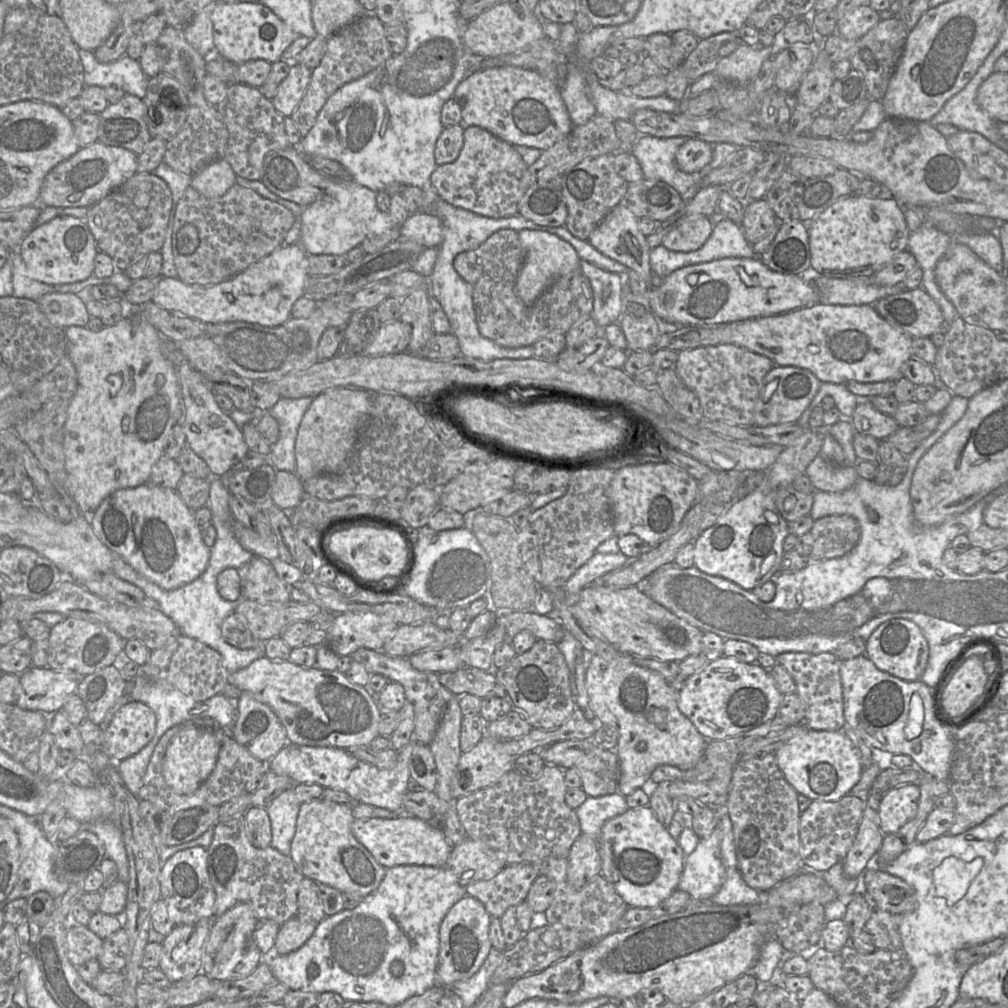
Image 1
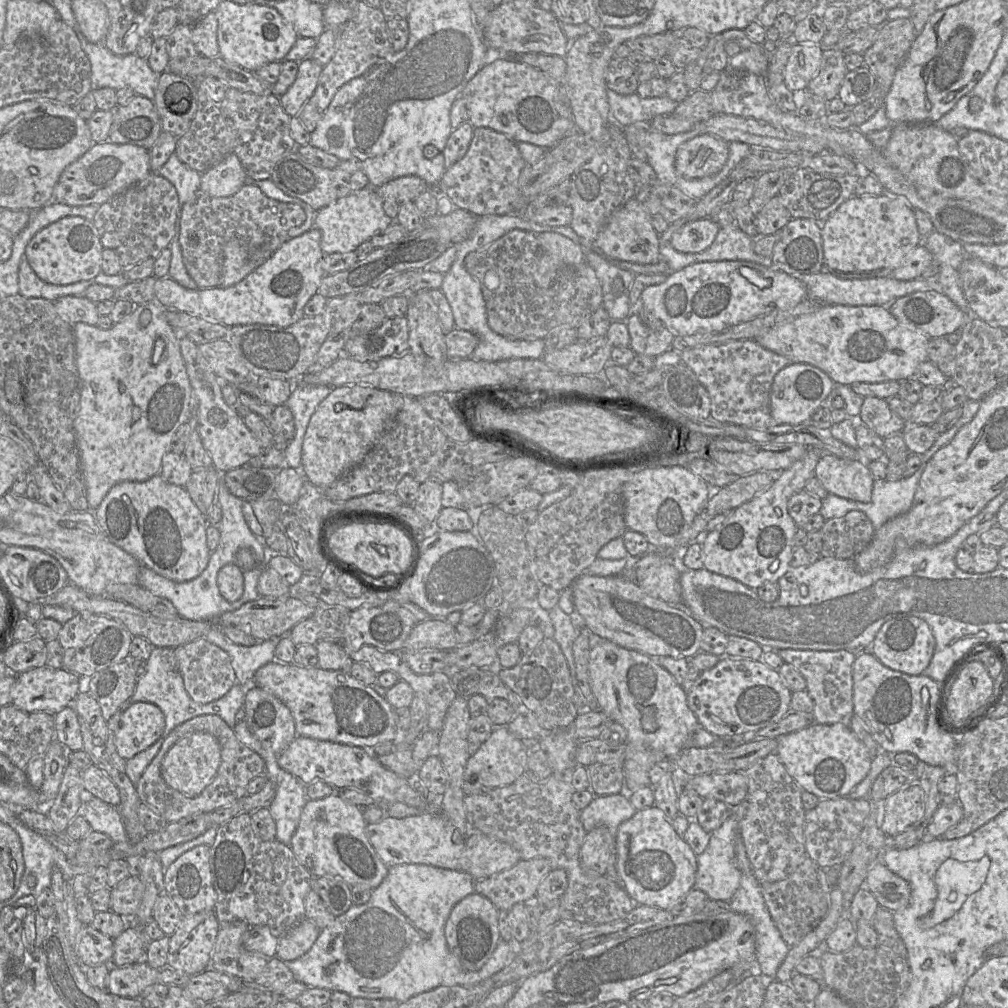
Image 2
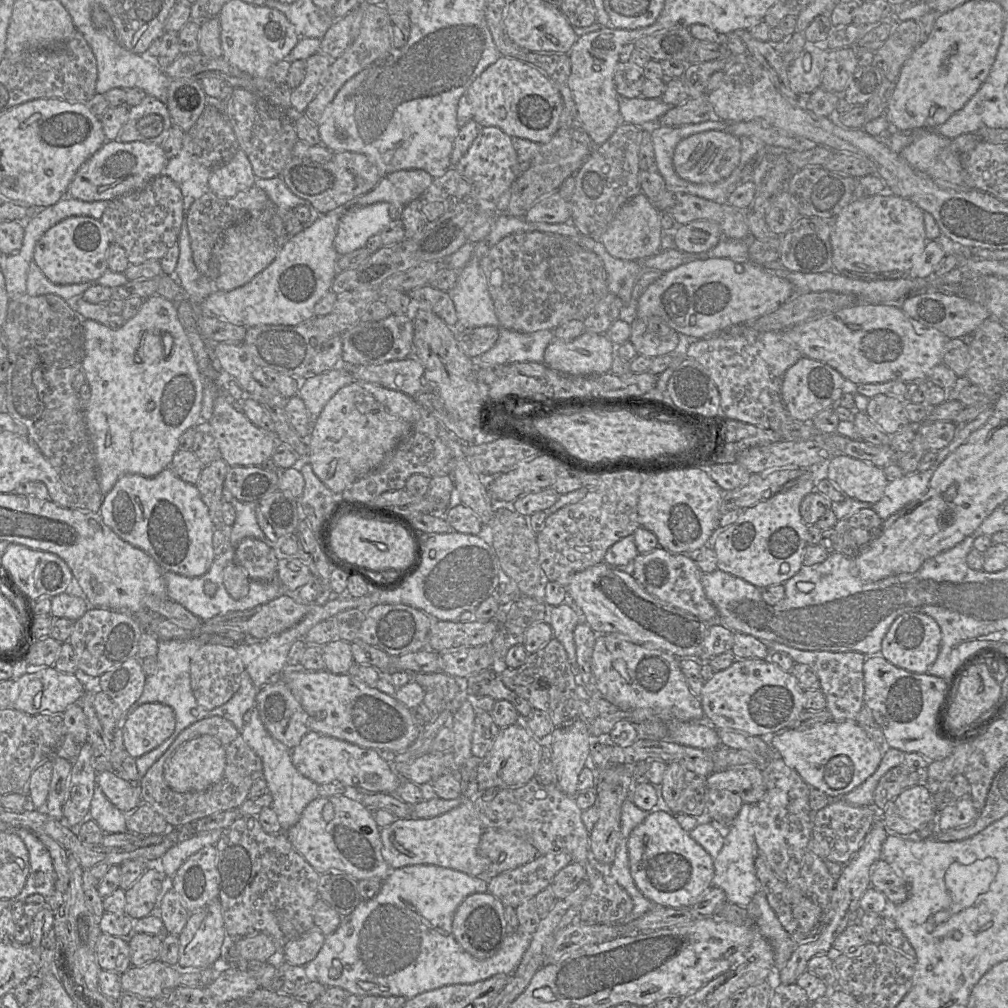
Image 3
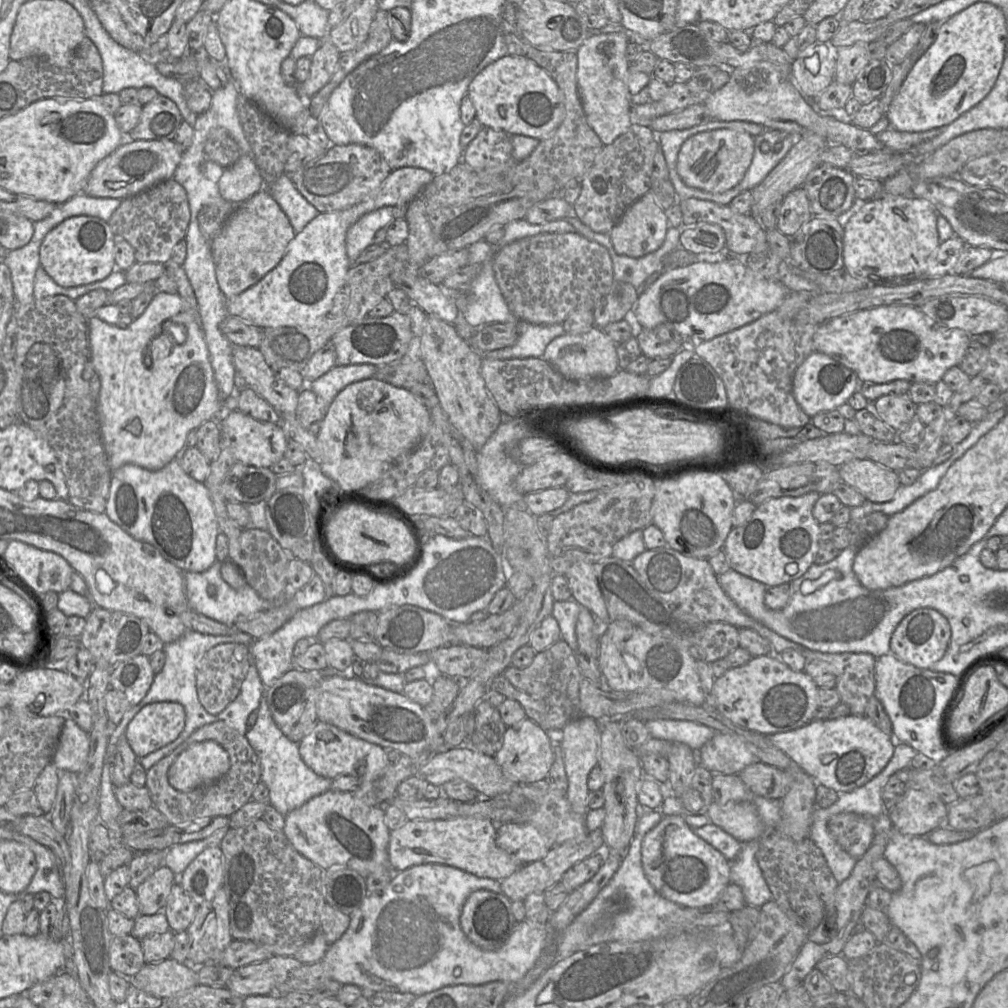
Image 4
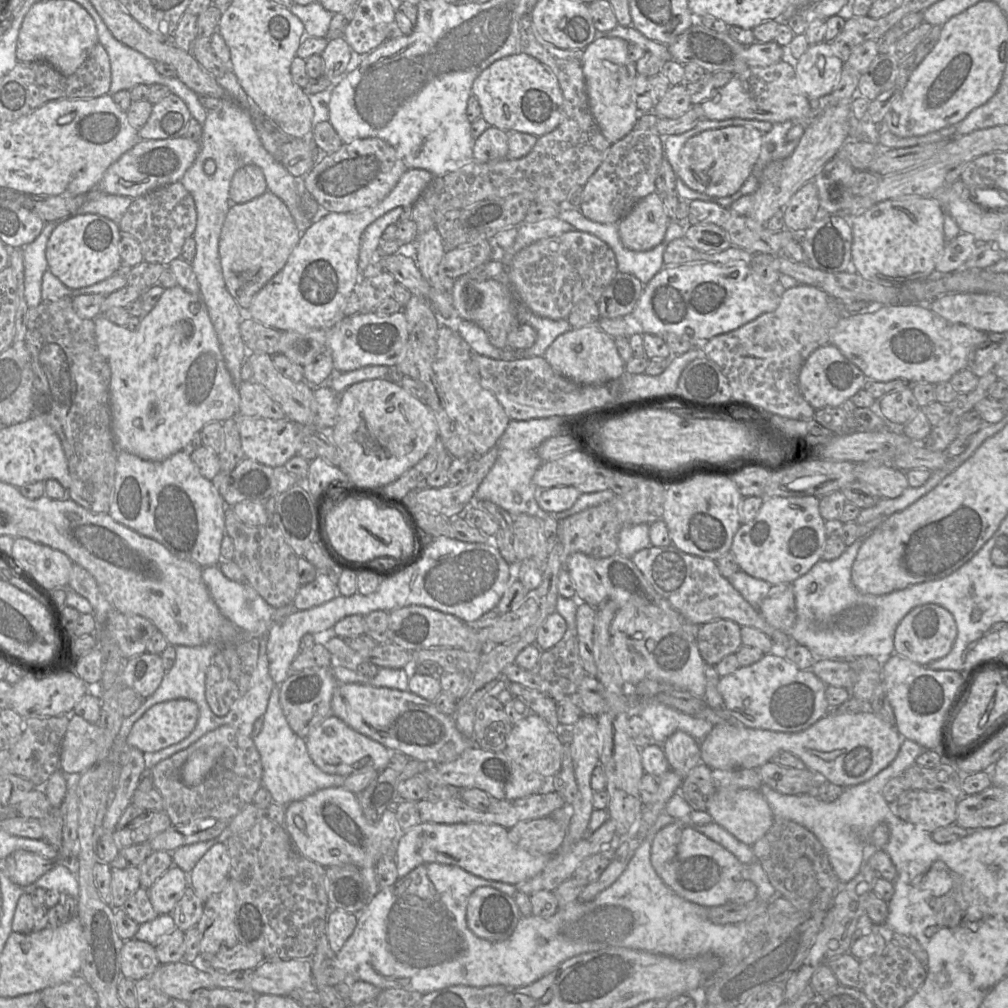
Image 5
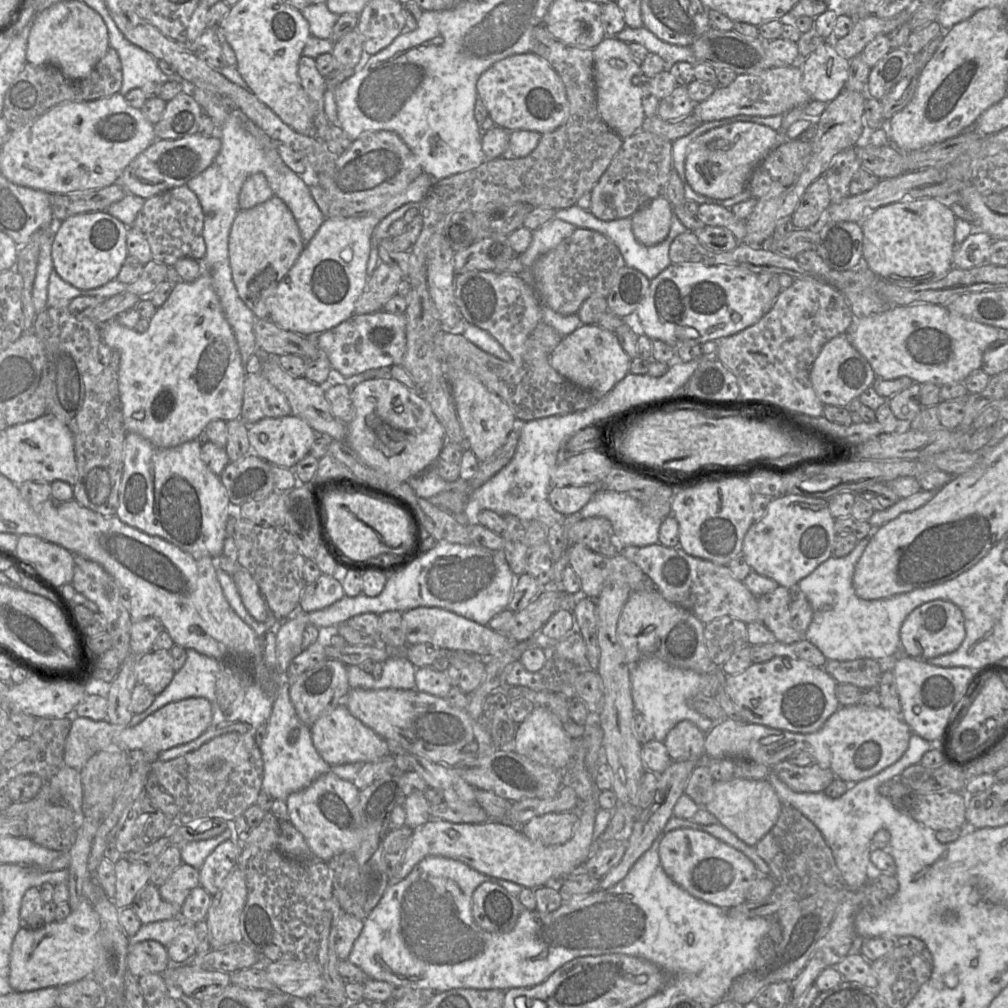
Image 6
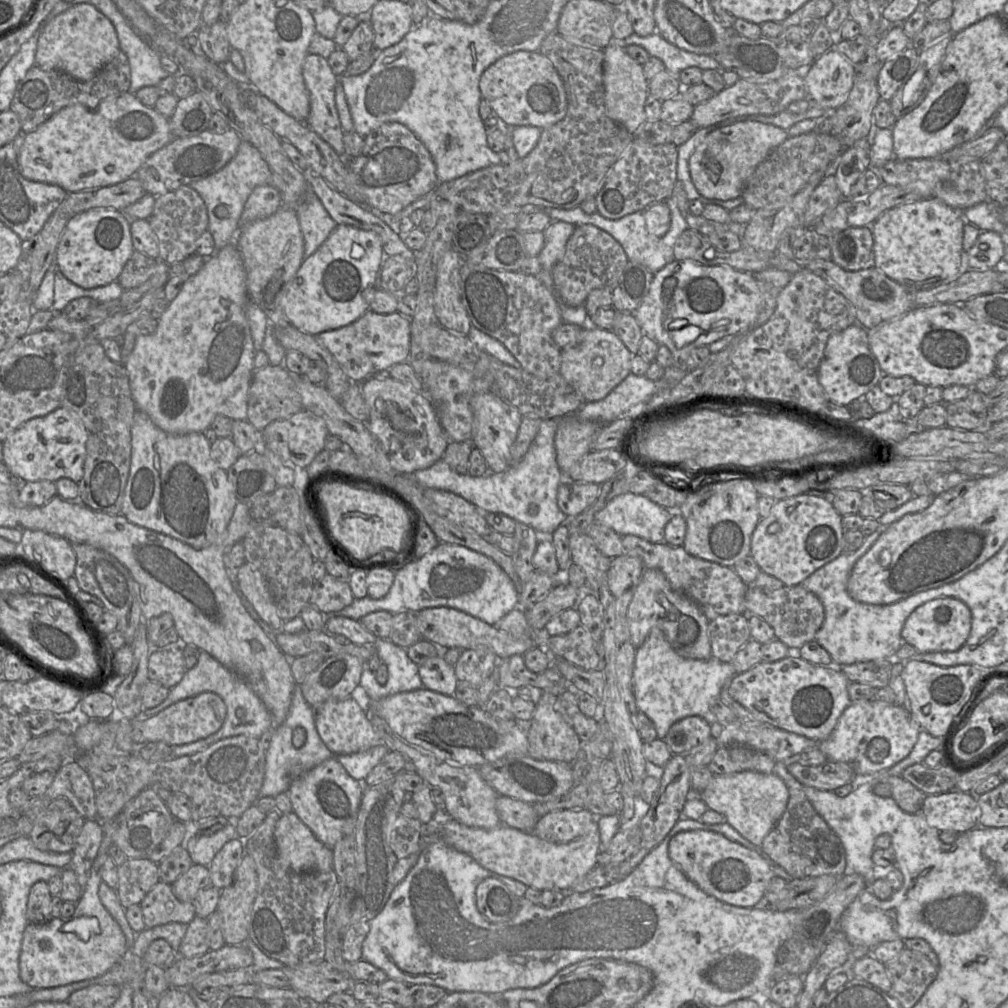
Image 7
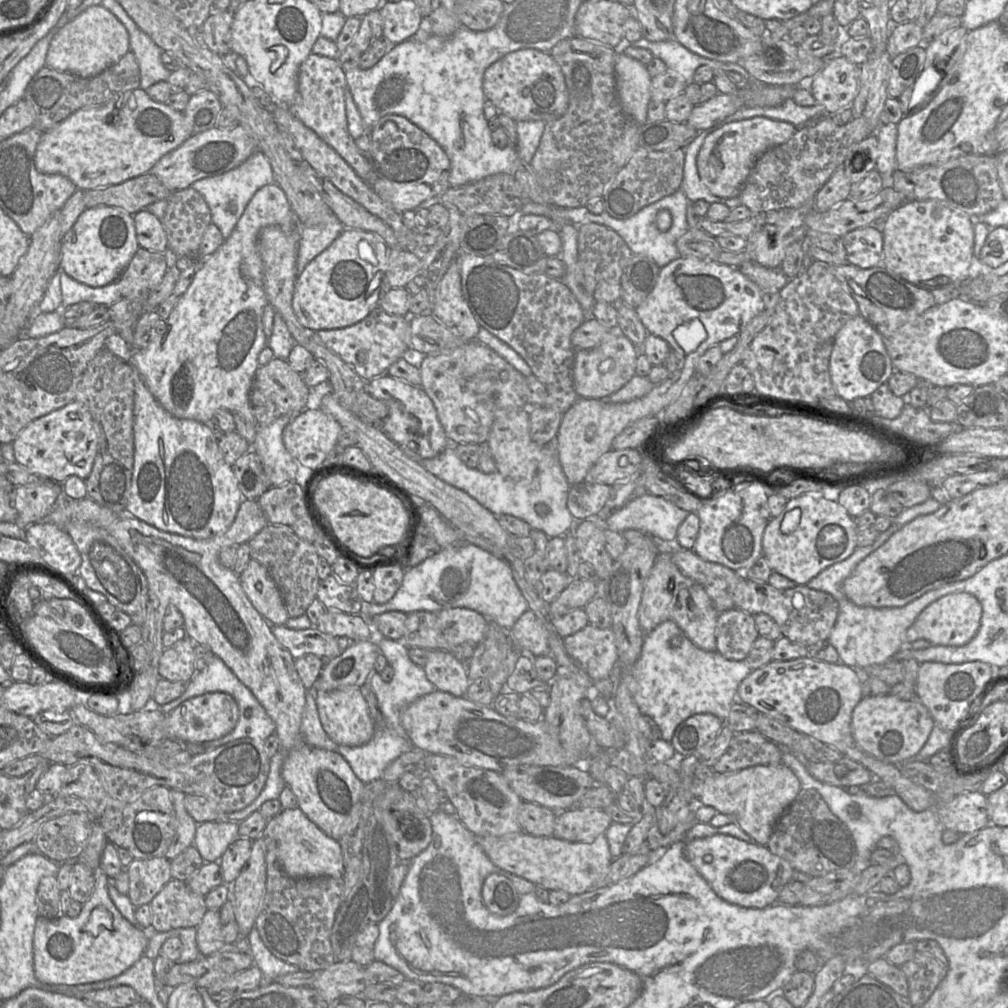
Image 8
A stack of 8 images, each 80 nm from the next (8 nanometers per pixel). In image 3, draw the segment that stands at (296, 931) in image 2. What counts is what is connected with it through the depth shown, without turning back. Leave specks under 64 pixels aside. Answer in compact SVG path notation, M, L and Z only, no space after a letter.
M314 926L281 949L283 959L293 965L305 966L317 956L325 937L319 928Z

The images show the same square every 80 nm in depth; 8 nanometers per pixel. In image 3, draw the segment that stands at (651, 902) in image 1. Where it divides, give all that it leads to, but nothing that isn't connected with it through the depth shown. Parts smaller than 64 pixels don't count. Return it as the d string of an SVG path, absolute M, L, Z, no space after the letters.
M665 805L650 811L628 837L630 873L638 889L656 906L690 908L713 886L714 857L679 824Z

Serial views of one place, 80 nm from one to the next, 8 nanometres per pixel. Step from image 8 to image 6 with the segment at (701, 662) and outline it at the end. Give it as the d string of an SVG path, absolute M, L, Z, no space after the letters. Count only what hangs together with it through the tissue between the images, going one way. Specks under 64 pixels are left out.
M648 656L631 666L630 682L634 709L636 713L642 714L645 720L651 724L655 740L664 742L669 731L683 720L691 721L705 734L714 725L711 719L701 715L688 705L688 701L697 694L709 695L709 673L700 674L691 669L674 667L657 657Z

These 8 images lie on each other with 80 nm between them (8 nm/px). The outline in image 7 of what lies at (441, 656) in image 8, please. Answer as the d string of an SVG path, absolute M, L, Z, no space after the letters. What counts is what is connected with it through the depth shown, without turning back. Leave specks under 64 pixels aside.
M433 657L419 666L423 687L447 696L453 696L458 685L454 666L443 657Z

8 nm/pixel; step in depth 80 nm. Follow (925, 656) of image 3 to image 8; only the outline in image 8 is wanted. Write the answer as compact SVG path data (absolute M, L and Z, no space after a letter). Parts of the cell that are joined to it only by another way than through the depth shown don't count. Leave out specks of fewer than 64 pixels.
M959 592L945 595L929 604L917 616L912 628L919 639L925 639L932 645L962 646L968 643L979 630L982 618L982 605L970 593Z

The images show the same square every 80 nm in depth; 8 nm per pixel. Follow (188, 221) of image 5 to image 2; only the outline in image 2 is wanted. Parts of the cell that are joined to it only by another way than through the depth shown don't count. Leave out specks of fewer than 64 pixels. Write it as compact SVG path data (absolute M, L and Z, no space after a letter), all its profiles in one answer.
M151 172L144 179L101 204L92 222L102 246L110 248L117 253L124 270L124 268L128 268L145 259L156 259L161 251L169 245L175 234L178 207L179 198L173 184L163 176Z

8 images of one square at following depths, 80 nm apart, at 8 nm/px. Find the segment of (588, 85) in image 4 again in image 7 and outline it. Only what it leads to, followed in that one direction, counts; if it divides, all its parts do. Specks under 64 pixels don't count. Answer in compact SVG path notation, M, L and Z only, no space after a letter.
M612 39L611 42L603 49L604 51L604 63L603 63L603 83L604 83L604 90L605 90L605 106L607 115L613 119L614 121L623 125L633 136L636 137L637 132L642 127L642 125L646 122L646 113L645 113L645 101L648 96L648 83L649 80L645 77L643 66L639 64L636 60L634 60L630 55L627 54L625 47L621 47L615 43L615 40L620 39Z

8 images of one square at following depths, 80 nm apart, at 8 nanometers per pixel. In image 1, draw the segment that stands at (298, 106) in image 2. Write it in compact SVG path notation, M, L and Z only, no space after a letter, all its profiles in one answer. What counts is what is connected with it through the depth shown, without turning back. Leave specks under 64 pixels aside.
M296 63L290 67L286 78L279 84L272 103L285 118L294 112L309 85L312 70Z

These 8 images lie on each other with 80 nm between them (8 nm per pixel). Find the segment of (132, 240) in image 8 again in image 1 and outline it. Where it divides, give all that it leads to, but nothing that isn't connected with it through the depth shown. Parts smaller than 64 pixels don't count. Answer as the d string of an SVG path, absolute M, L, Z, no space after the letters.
M58 216L40 226L34 226L20 242L17 251L25 263L28 276L47 284L68 284L86 280L93 275L94 259L98 253L87 222L73 216Z

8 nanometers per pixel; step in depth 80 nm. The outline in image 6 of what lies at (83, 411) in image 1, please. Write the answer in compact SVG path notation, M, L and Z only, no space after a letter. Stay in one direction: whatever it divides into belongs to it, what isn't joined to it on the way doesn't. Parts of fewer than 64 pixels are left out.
M203 271L192 282L176 284L143 333L116 320L98 326L102 341L119 353L119 391L127 433L136 433L157 448L170 448L201 438L211 421L240 418L247 373L209 273Z

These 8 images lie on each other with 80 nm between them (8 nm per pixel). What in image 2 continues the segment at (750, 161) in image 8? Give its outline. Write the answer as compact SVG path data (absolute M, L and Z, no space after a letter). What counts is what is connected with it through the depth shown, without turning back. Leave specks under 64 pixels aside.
M700 134L681 144L675 168L685 178L703 178L719 172L728 159L728 143L712 134Z

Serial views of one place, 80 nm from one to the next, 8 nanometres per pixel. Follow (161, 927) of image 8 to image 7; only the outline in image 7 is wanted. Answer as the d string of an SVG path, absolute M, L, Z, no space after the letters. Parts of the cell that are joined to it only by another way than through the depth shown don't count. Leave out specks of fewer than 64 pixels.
M164 882L157 883L139 905L146 928L170 922L189 924L196 917L193 903L179 900L171 884Z

